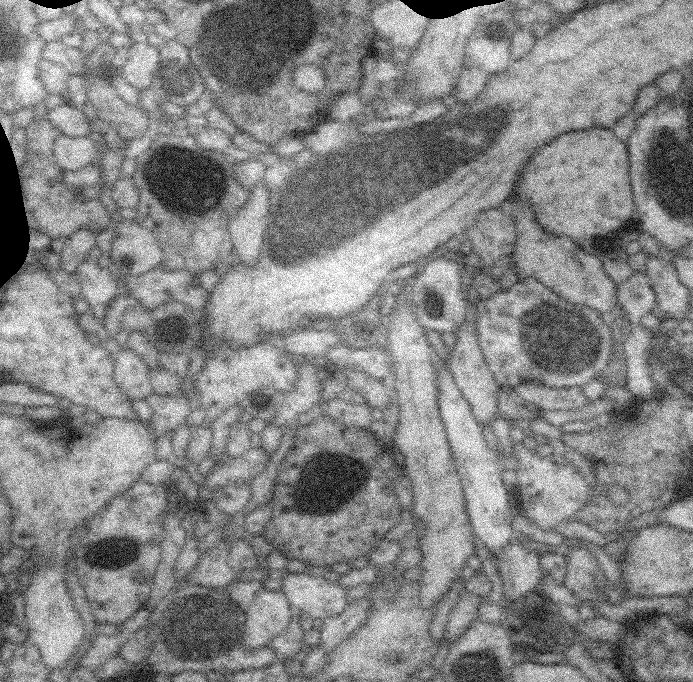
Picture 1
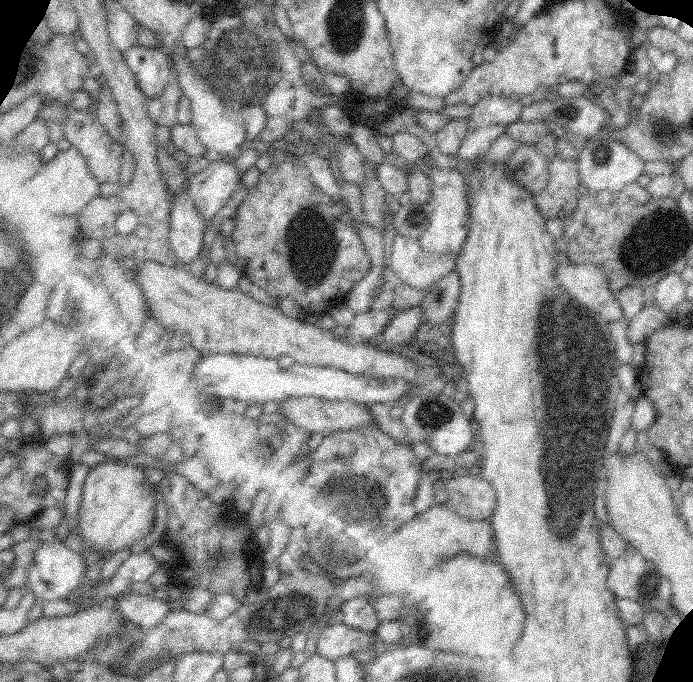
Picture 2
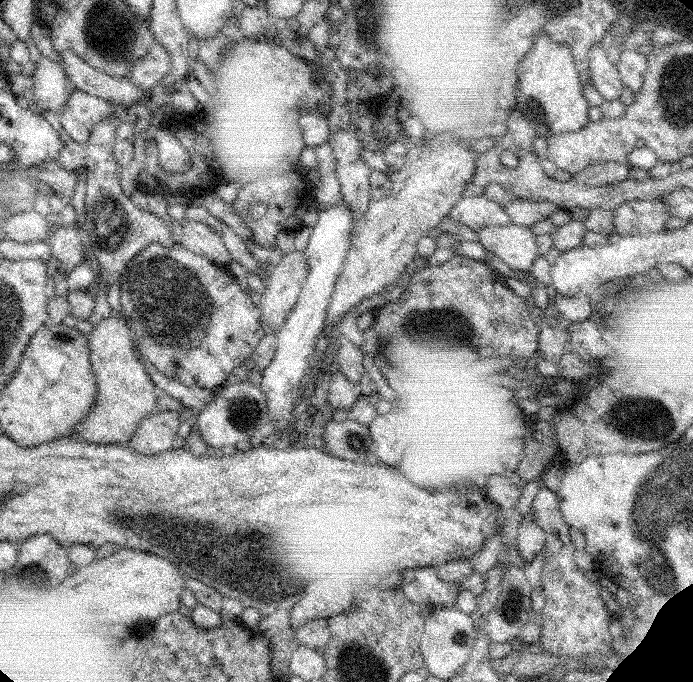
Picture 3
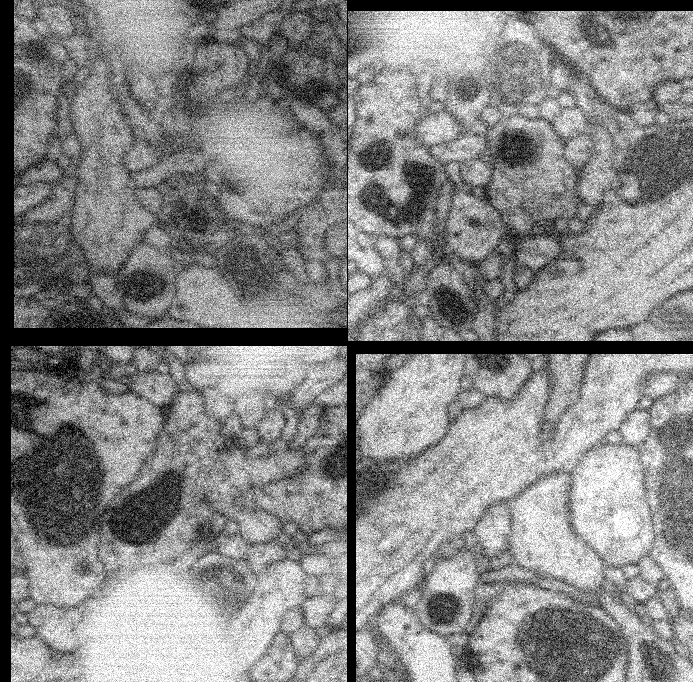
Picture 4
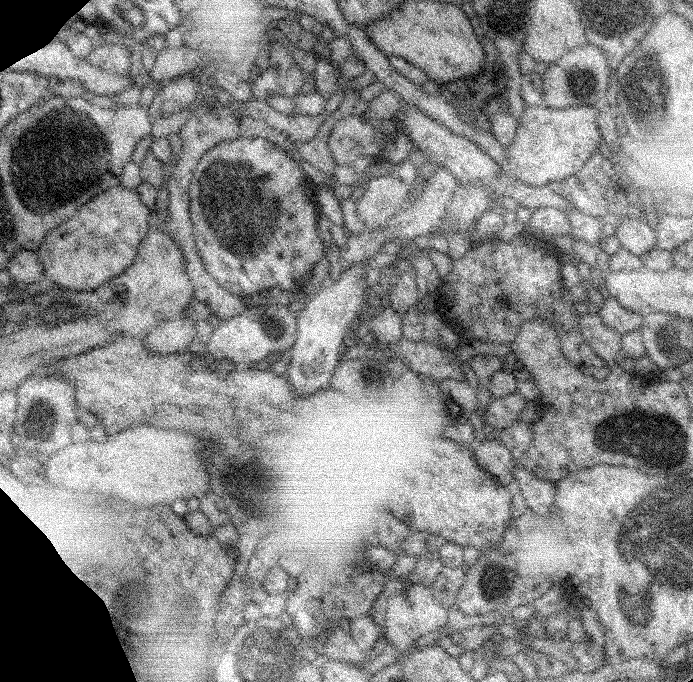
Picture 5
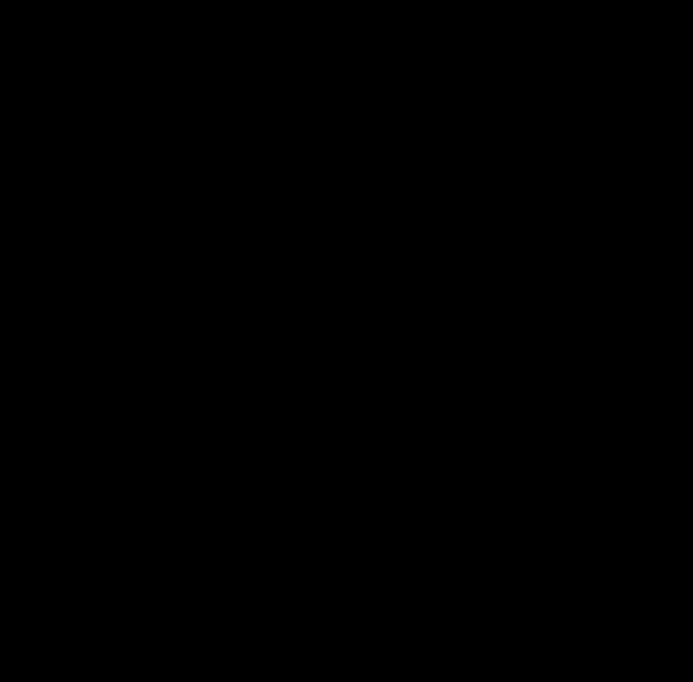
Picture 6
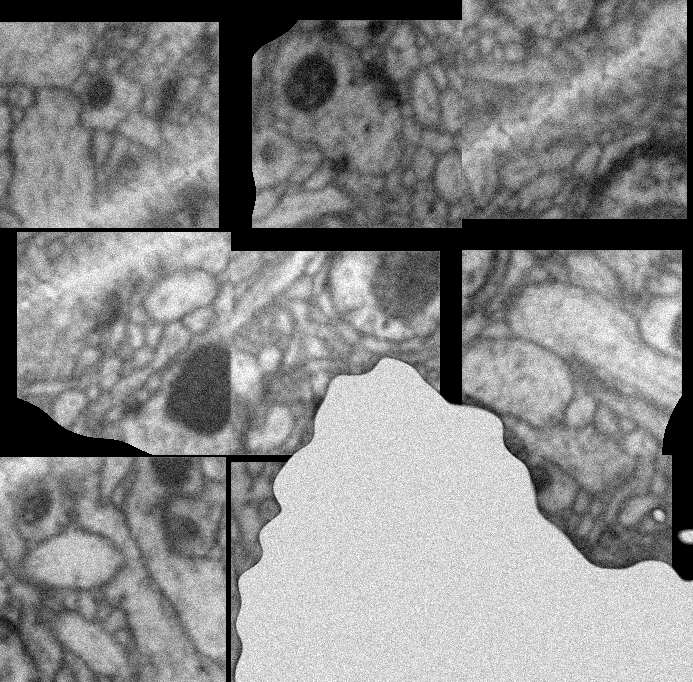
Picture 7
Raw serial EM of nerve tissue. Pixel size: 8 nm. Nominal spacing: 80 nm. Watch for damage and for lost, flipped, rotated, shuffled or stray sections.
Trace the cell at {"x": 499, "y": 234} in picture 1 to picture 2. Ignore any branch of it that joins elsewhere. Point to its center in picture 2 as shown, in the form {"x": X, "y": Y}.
{"x": 473, "y": 498}

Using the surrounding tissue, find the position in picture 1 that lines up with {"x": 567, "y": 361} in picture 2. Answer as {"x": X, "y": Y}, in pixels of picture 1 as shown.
{"x": 327, "y": 204}

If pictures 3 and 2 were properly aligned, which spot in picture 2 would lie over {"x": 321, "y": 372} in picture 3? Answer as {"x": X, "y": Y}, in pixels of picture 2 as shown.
{"x": 377, "y": 353}

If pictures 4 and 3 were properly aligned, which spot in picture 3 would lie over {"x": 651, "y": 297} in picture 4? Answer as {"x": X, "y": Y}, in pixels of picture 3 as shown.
{"x": 359, "y": 474}

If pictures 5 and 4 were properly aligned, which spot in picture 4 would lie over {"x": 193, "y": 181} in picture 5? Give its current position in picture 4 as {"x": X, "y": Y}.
{"x": 614, "y": 619}

